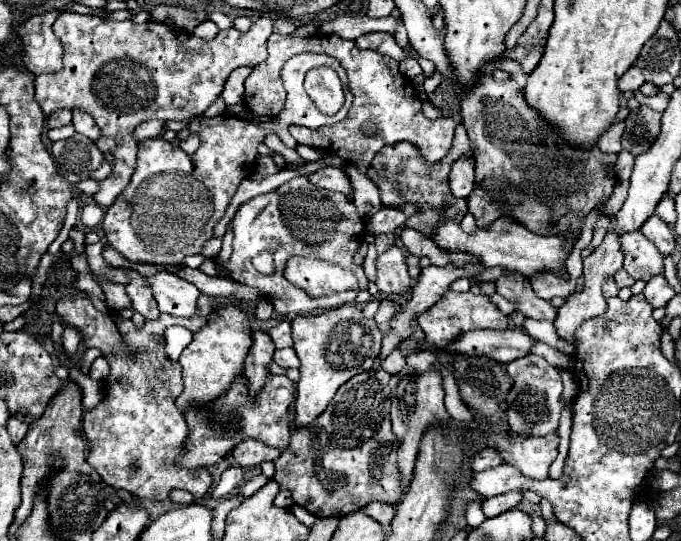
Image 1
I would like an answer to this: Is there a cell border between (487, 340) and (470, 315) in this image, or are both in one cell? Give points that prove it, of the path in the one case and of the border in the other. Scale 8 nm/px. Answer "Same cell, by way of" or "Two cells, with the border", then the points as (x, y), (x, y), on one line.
Two cells, with the border (448, 353), (447, 348), (456, 339), (459, 339), (464, 333), (467, 333), (468, 331), (473, 331), (476, 329), (509, 329)

